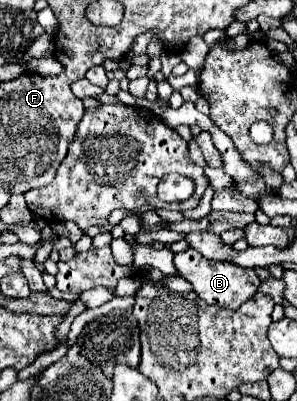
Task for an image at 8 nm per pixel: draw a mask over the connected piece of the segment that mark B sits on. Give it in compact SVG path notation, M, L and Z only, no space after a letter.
M187 249L183 253L175 253L175 267L183 279L187 279L193 285L193 291L207 303L207 305L217 305L223 309L239 309L251 295L257 293L259 287L259 277L253 269L239 267L235 263L219 263L219 261L209 261L199 251Z

